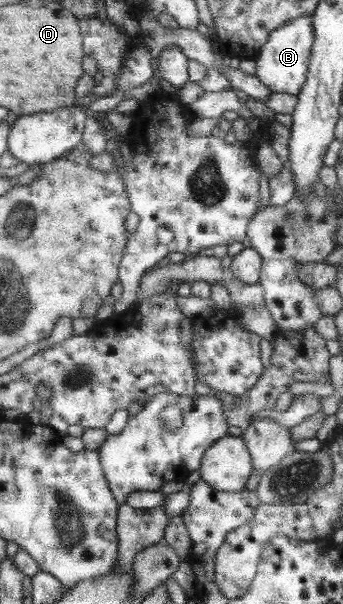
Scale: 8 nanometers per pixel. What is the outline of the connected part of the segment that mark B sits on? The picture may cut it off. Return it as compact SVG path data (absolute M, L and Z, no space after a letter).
M301 16L288 22L287 25L270 33L267 43L262 46L258 57L254 60L246 59L239 61L238 68L242 64L253 65L252 73L261 78L272 92L299 95L307 82L310 59L312 59L312 48L315 45L315 24L313 16Z

